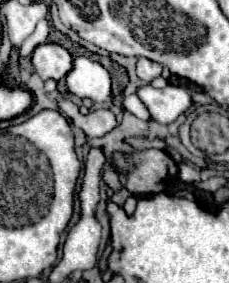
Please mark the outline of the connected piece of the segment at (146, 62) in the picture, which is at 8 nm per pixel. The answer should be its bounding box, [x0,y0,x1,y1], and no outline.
[136,59,162,83]

